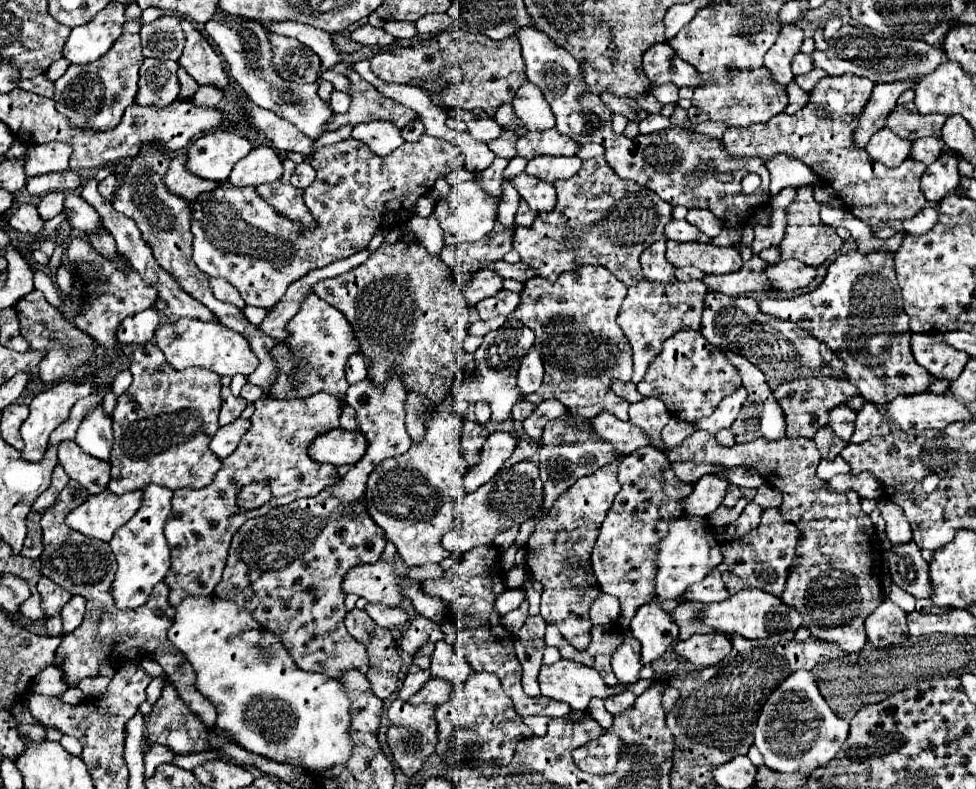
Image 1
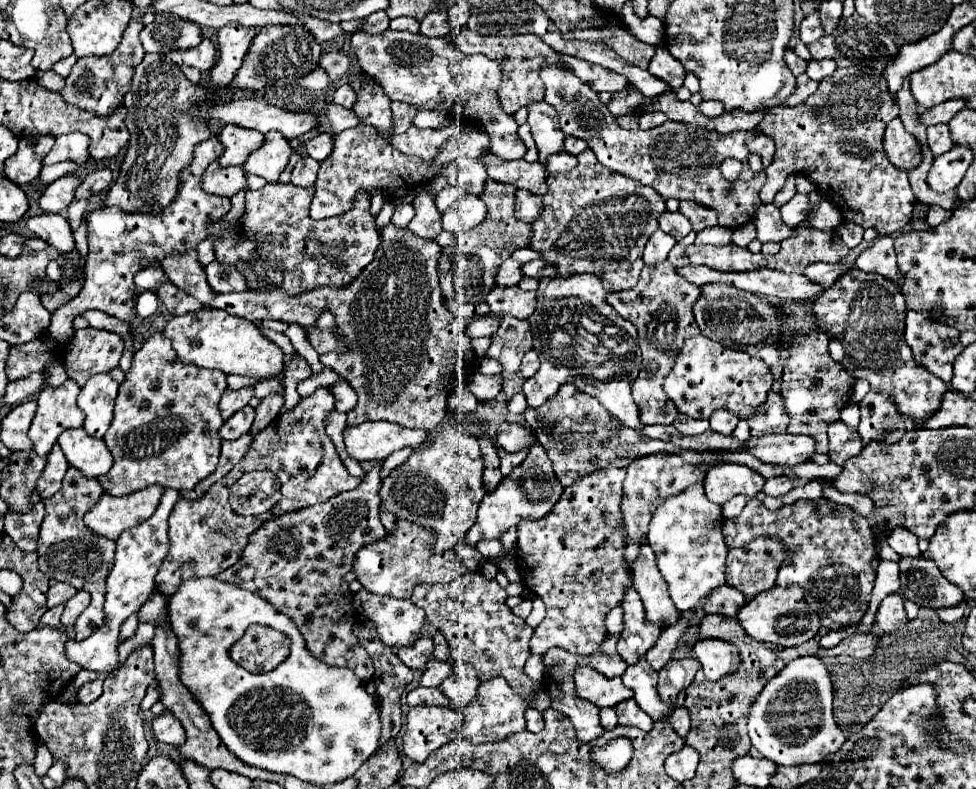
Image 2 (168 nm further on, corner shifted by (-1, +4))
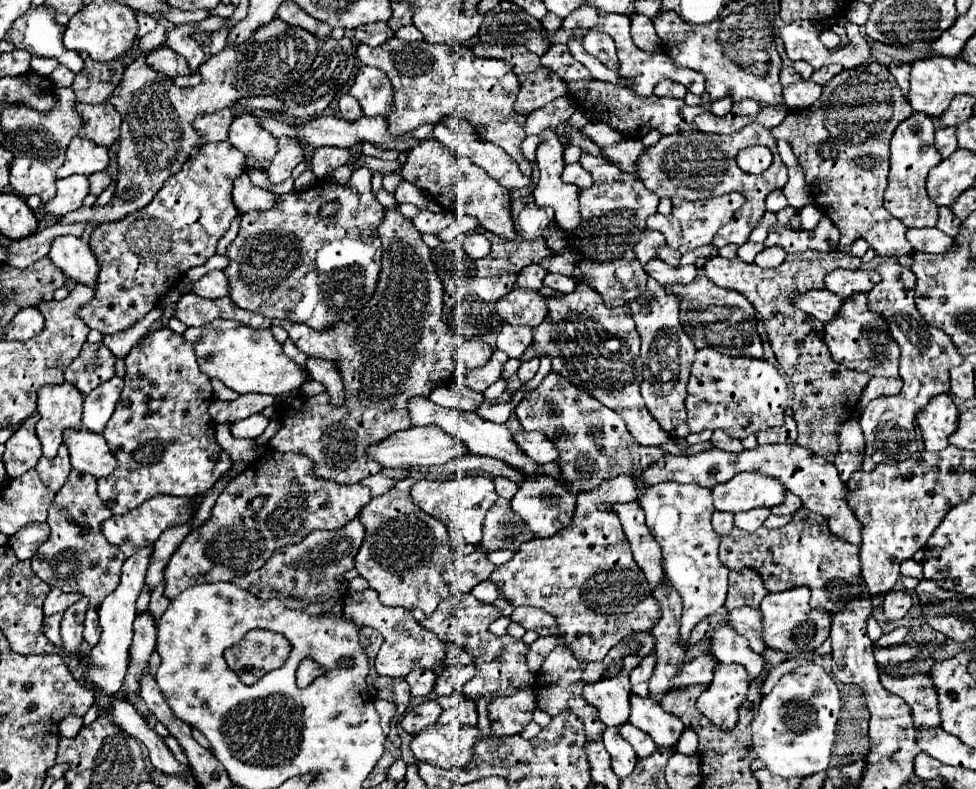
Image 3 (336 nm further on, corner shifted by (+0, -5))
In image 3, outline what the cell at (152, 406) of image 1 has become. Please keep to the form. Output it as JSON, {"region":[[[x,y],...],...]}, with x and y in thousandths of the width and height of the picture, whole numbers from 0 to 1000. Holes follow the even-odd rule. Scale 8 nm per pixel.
{"region":[[[167,414],[149,425],[142,437],[136,440],[128,452],[128,465],[130,473],[126,478],[128,490],[124,506],[106,546],[106,554],[120,582],[116,602],[99,610],[99,622],[106,638],[116,648],[116,653],[126,653],[163,625],[200,630],[216,620],[226,602],[237,594],[237,582],[220,559],[220,544],[212,523],[212,516],[218,508],[218,490],[214,478],[204,470],[196,437],[173,414]]]}

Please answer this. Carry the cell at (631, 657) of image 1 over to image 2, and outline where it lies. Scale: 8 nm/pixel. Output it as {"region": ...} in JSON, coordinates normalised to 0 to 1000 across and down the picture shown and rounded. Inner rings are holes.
{"region":[[[656,837],[652,844],[643,844],[643,849],[637,857],[639,869],[650,875],[652,892],[672,913],[682,913],[689,905],[689,897],[676,887],[672,875],[672,859],[674,854],[666,847],[662,837]]]}

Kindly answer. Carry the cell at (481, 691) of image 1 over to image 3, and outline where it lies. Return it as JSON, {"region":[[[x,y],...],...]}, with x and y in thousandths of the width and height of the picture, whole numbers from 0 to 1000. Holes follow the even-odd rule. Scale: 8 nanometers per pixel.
{"region":[[[528,878],[522,883],[507,881],[499,894],[505,934],[513,937],[519,932],[532,932],[536,921],[544,914],[546,899],[548,899],[546,878]]]}

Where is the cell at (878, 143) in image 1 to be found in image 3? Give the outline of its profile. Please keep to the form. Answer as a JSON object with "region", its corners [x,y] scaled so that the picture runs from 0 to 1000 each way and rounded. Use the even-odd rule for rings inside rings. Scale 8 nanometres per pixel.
{"region":[[[935,143],[931,151],[921,156],[913,174],[913,217],[911,234],[907,240],[907,262],[929,288],[958,288],[960,283],[962,265],[948,242],[950,219],[964,204],[964,196],[958,191],[956,184],[956,171],[958,171],[956,151],[946,143]]]}

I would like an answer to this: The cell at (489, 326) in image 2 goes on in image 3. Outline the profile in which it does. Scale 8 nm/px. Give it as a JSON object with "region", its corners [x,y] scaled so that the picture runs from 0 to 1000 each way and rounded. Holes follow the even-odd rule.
{"region":[[[485,427],[485,430],[478,430],[478,432],[466,445],[466,458],[472,460],[478,470],[483,470],[483,468],[495,465],[495,463],[501,458],[503,450],[505,450],[503,437],[499,437],[497,432]]]}

